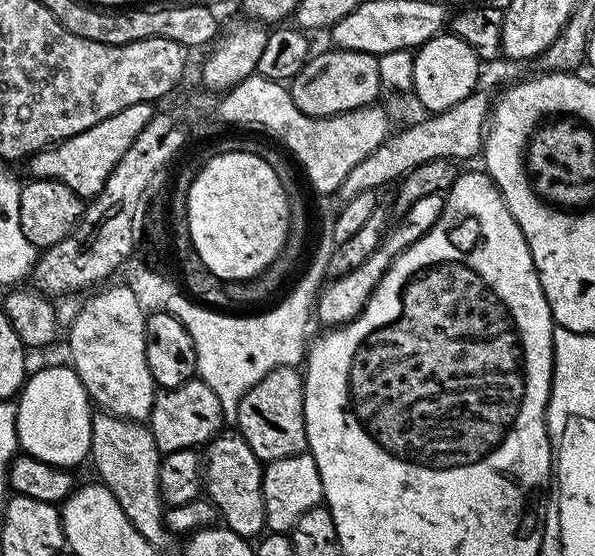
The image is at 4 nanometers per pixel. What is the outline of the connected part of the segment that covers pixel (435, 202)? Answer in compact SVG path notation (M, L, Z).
M441 193L425 195L425 199L417 199L417 203L413 203L413 207L409 207L409 211L401 214L398 218L399 222L396 220L383 234L379 246L373 251L373 255L369 255L369 259L365 259L365 263L361 263L361 267L353 267L353 271L328 280L324 284L313 310L317 321L320 321L323 327L338 327L352 321L365 307L367 300L371 298L372 291L377 287L381 275L385 275L385 271L391 266L391 261L397 259L397 255L401 255L401 251L405 251L413 243L417 243L417 239L421 239L437 223L443 210L444 200L444 194Z

